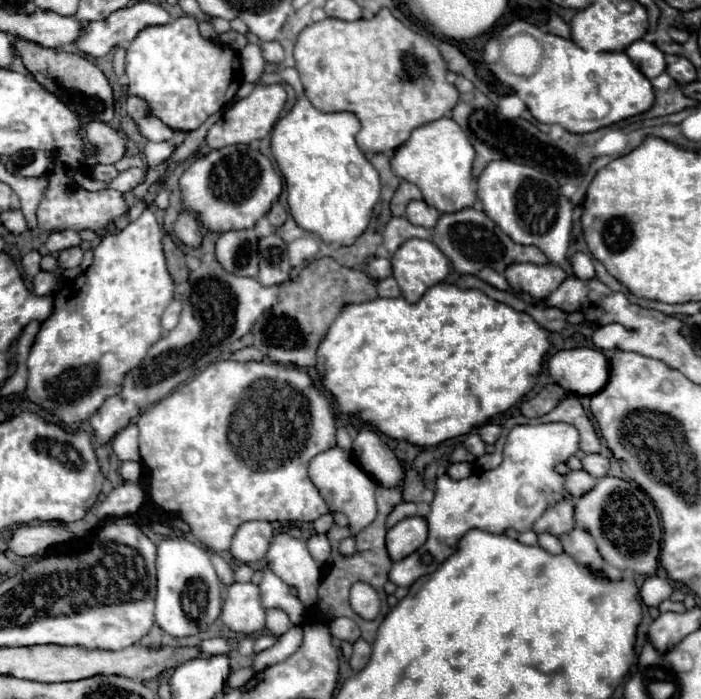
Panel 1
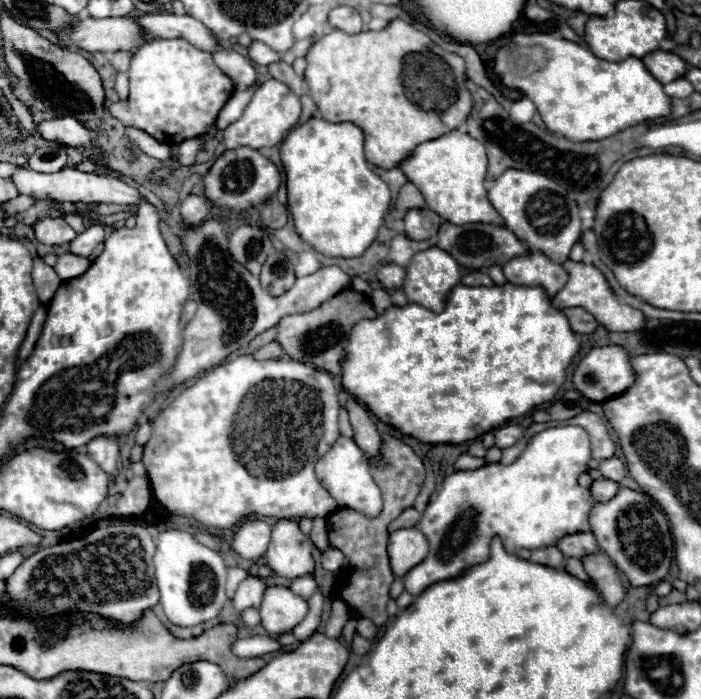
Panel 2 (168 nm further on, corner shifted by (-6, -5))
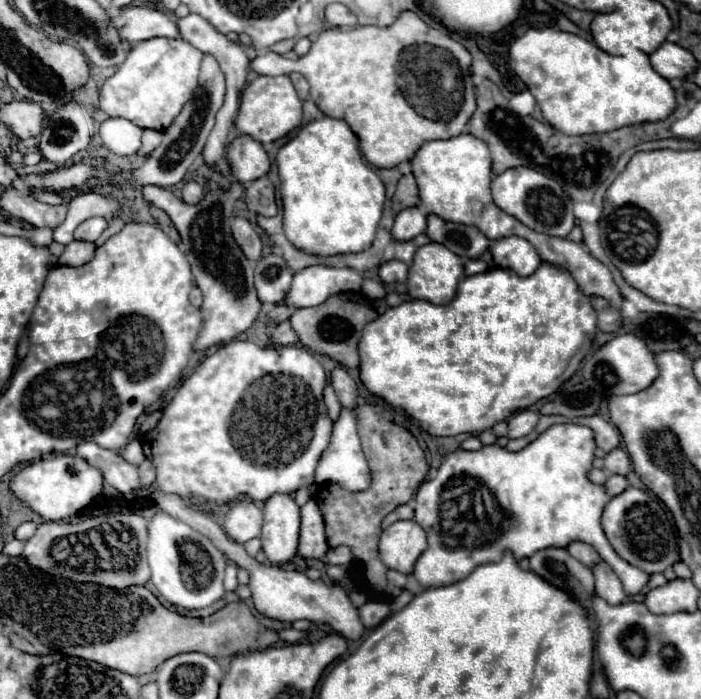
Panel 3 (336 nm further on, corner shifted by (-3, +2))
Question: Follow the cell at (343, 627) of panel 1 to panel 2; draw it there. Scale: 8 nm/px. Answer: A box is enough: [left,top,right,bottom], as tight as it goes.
[357,618,377,640]

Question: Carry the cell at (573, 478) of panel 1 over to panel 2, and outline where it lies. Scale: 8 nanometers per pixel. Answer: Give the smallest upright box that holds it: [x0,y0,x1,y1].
[591,478,619,502]

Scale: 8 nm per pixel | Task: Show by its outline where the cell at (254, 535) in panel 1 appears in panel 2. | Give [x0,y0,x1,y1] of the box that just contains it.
[231,520,271,562]

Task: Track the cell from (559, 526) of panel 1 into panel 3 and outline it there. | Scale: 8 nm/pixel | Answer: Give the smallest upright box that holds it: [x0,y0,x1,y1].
[566,541,602,567]

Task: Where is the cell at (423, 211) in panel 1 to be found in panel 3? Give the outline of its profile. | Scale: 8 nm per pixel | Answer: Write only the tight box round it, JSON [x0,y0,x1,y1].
[392,207,428,241]

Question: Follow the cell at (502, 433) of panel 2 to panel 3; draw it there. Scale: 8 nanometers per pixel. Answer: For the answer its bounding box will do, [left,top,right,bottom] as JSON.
[506,409,540,439]

